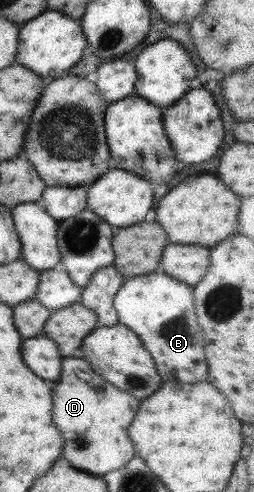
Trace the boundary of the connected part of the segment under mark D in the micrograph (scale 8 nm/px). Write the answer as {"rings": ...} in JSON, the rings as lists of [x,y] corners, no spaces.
{"rings":[[[79,355],[72,357],[61,357],[59,377],[52,386],[52,424],[60,432],[62,438],[62,458],[72,464],[72,468],[101,476],[114,469],[120,468],[134,456],[132,444],[126,429],[130,426],[130,420],[134,418],[134,412],[138,410],[137,398],[127,392],[118,390],[112,384],[106,382],[100,375],[91,370],[91,366]]]}

